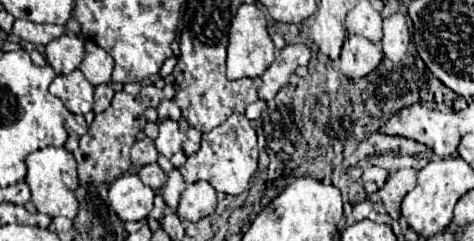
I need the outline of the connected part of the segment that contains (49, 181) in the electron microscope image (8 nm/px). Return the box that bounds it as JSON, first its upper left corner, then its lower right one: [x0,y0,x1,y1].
[26,147,78,219]

